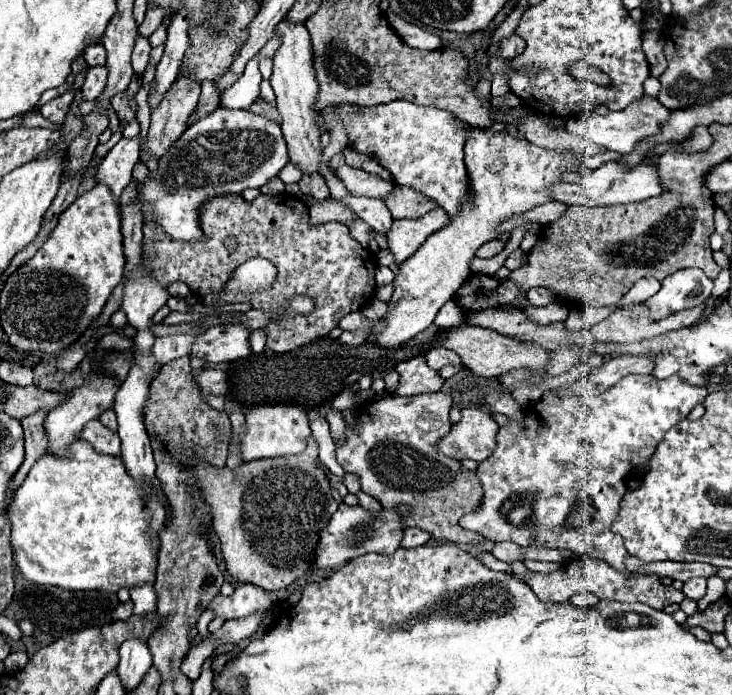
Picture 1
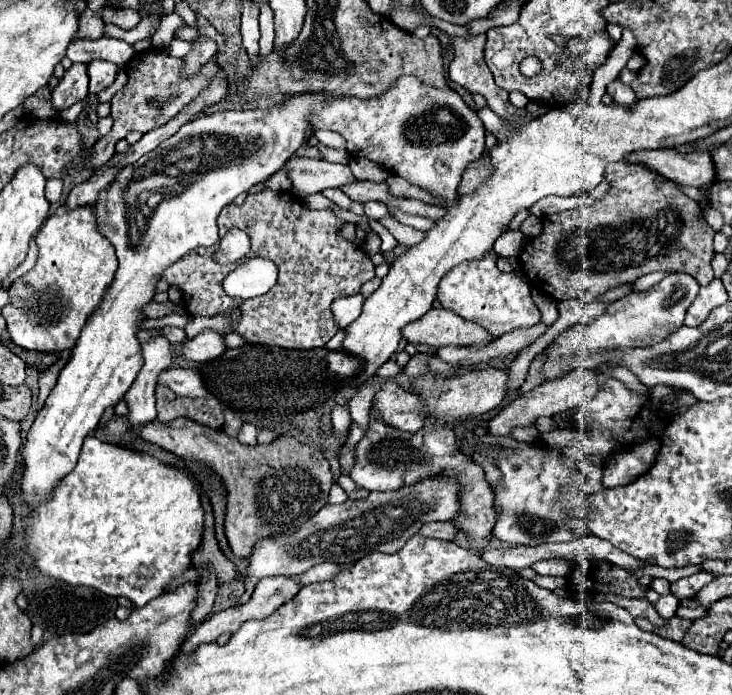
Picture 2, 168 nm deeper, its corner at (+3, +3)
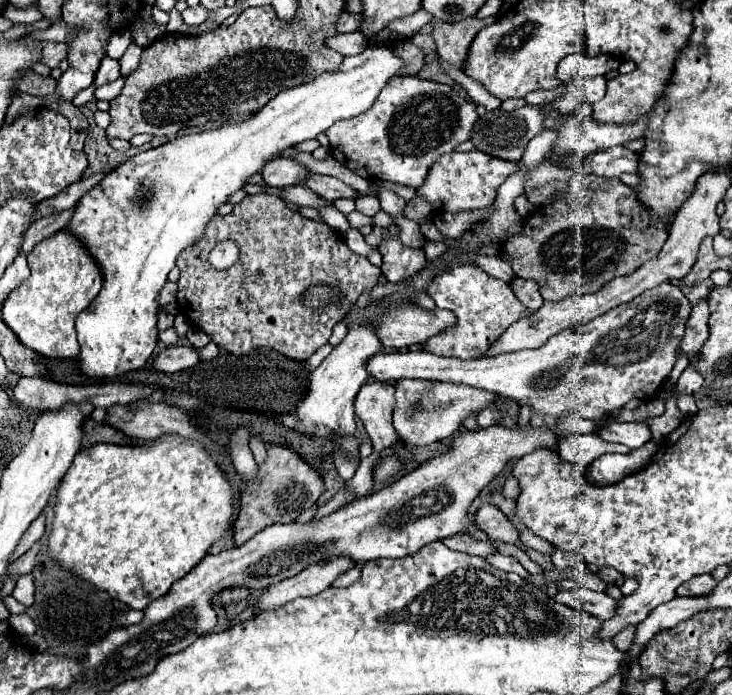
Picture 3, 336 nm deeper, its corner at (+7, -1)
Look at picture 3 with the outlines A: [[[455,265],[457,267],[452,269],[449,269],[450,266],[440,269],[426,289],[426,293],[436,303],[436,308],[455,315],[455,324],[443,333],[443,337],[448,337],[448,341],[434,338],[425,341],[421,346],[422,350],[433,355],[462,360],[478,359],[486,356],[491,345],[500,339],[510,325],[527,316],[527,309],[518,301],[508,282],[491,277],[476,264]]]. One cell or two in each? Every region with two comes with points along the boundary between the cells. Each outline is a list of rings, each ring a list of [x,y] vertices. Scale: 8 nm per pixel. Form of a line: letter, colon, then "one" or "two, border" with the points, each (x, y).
A: one

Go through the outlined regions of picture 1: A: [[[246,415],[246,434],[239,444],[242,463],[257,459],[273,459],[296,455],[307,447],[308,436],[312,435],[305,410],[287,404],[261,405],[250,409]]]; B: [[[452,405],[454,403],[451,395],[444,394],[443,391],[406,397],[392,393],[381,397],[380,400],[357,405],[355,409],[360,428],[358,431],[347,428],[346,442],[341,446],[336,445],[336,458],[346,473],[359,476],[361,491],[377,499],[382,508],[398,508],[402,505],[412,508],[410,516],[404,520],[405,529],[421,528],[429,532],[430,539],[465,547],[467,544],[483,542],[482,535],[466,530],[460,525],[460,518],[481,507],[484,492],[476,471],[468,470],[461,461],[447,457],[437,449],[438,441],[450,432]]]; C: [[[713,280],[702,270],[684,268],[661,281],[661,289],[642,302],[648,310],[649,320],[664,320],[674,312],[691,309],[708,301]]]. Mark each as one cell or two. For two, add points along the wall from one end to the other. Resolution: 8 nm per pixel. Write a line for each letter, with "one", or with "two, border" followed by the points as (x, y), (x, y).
A: one
B: one
C: one

